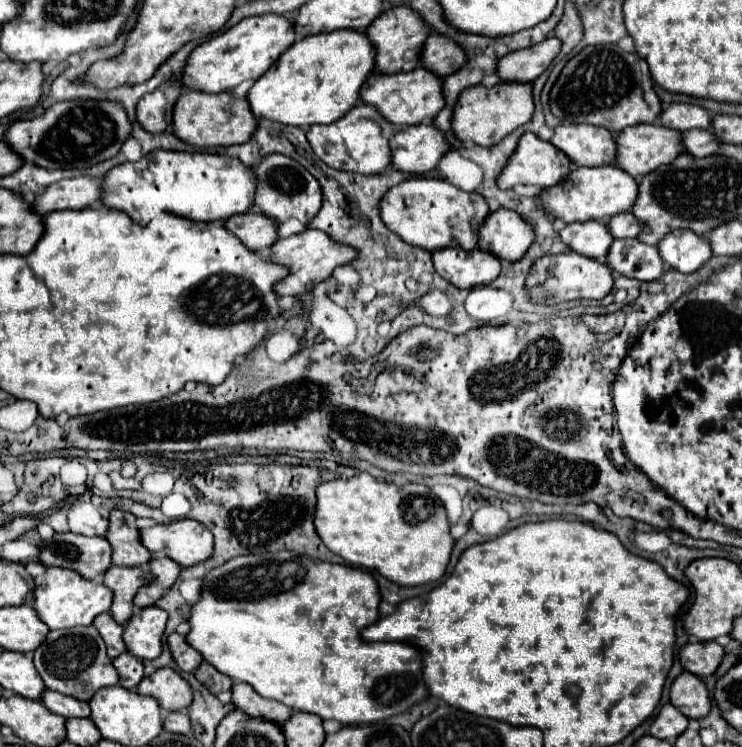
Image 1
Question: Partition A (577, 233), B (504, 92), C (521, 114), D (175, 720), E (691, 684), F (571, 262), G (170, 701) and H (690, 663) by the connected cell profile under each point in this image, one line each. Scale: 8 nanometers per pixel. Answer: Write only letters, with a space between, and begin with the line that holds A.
A
B C
D
E
F
G
H

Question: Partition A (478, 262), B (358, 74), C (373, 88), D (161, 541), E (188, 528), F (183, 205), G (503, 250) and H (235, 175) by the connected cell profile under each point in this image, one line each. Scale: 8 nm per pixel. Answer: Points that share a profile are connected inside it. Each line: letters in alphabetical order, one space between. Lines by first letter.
A
B
C
D E
F H
G

